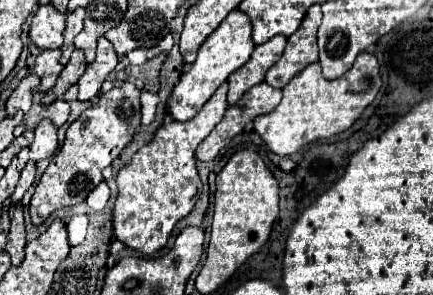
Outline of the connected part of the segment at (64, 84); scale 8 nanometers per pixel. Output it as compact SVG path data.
M74 49L72 57L70 57L68 65L62 69L62 73L60 73L56 85L54 85L50 91L44 93L42 105L46 107L46 105L54 103L58 97L62 97L62 95L64 95L64 93L66 93L66 91L82 77L84 71L86 71L86 59L84 59L84 53L82 53L80 49Z

